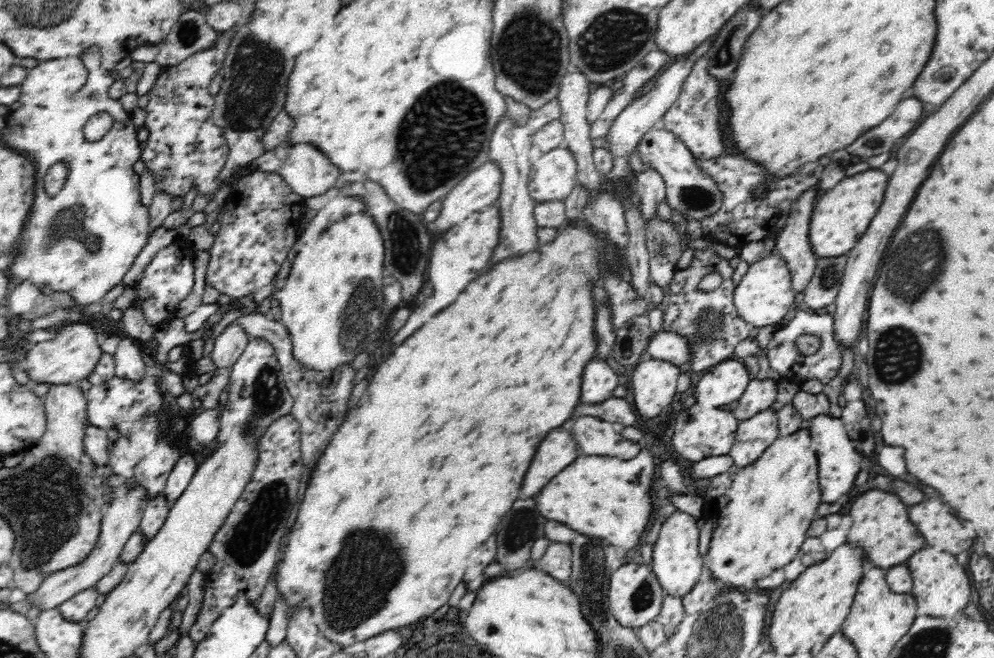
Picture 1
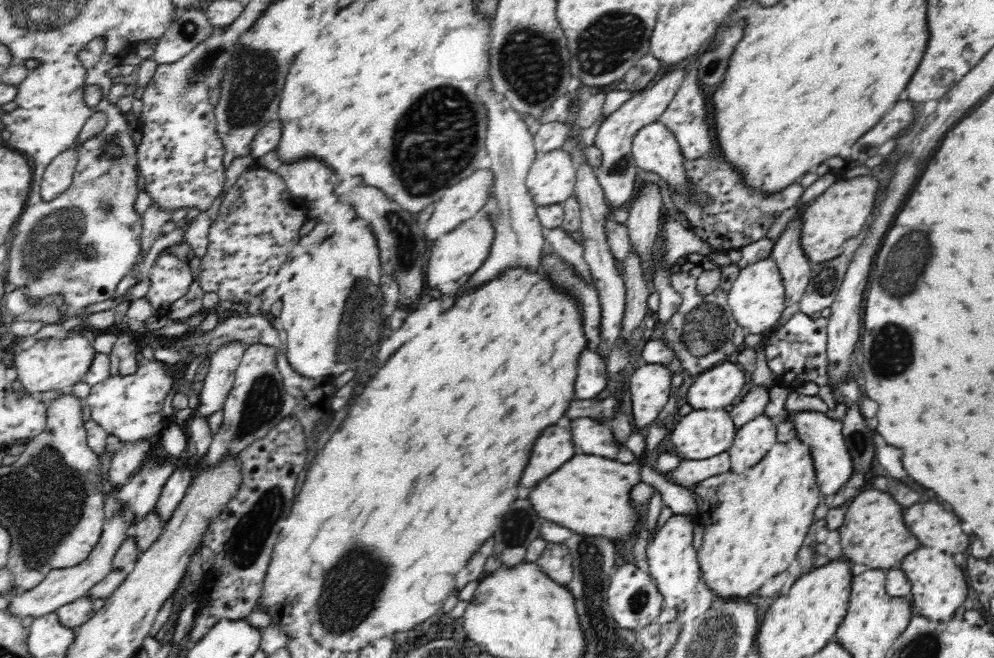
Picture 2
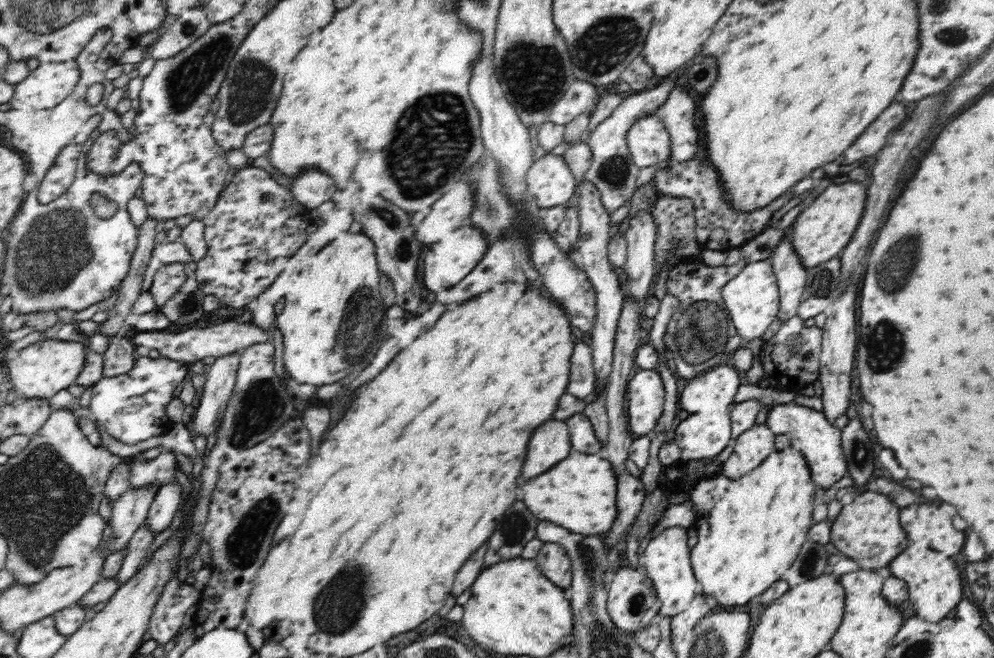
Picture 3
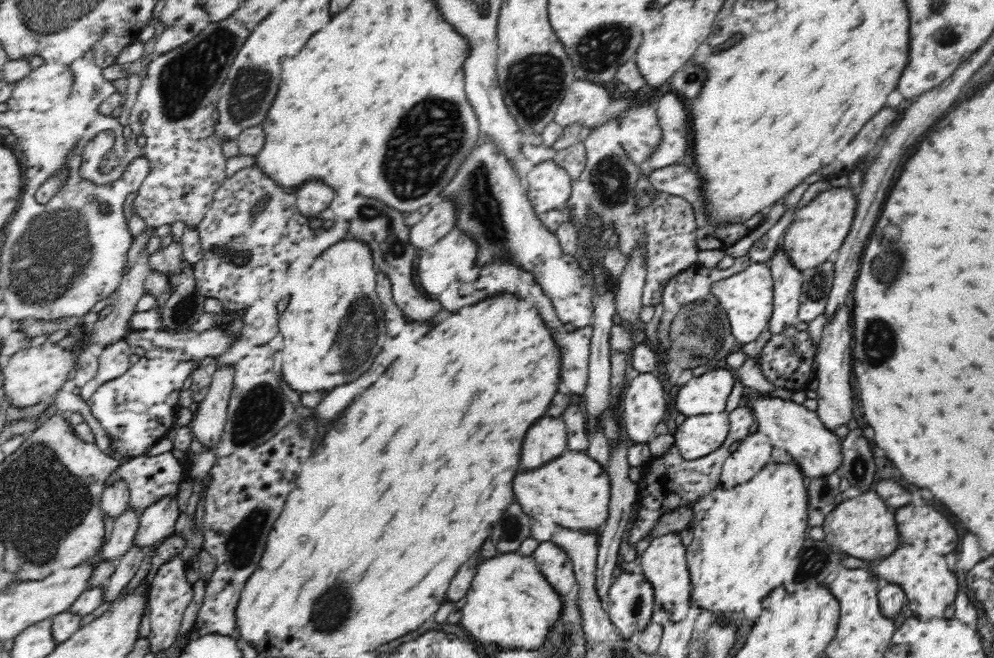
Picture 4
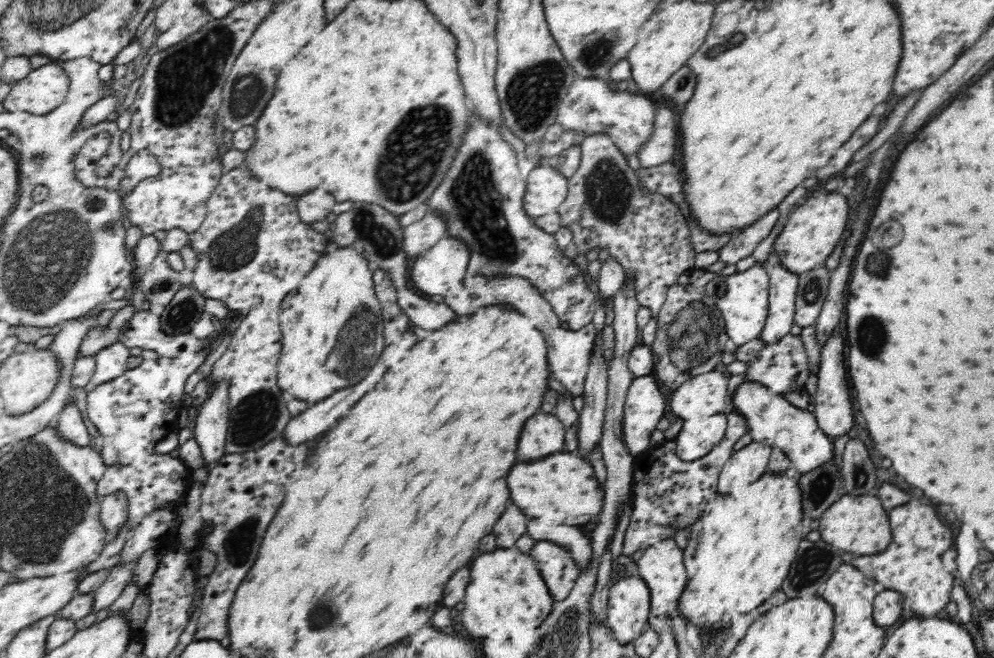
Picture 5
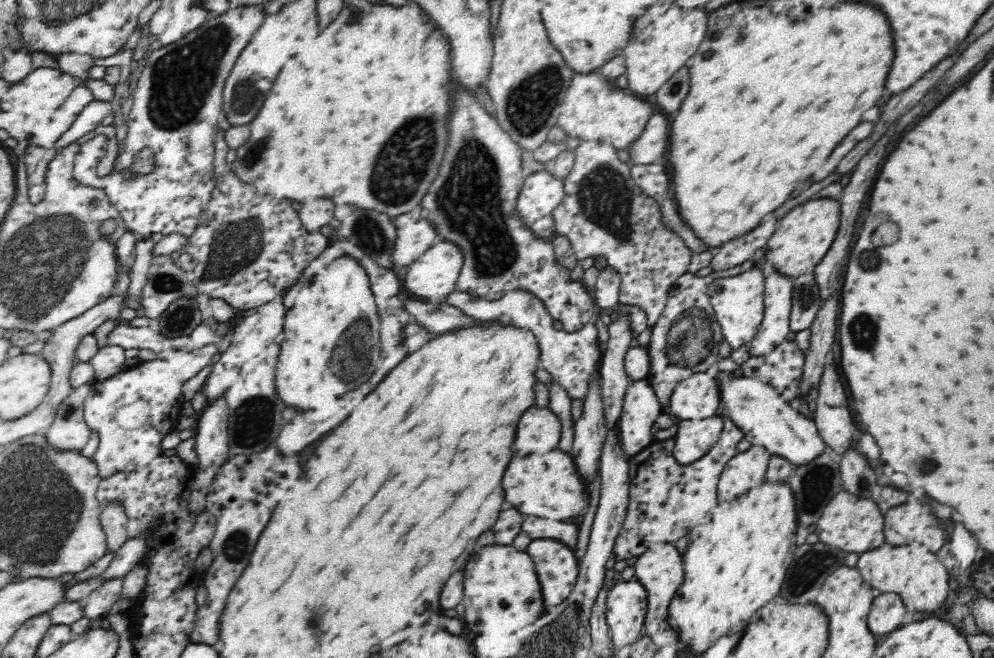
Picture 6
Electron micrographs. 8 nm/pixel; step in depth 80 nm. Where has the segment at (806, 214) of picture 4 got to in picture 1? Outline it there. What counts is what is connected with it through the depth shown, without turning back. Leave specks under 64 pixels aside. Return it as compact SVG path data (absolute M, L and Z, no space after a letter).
M870 168L853 176L845 176L832 189L820 193L808 224L808 241L816 260L846 255L856 246L878 213L888 179L880 169Z

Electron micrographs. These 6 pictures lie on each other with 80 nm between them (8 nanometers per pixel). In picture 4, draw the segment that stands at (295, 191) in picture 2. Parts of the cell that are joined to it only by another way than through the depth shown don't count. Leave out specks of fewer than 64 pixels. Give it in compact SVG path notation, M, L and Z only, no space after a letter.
M308 182L295 192L297 207L304 217L312 218L326 210L334 200L334 190L322 182Z

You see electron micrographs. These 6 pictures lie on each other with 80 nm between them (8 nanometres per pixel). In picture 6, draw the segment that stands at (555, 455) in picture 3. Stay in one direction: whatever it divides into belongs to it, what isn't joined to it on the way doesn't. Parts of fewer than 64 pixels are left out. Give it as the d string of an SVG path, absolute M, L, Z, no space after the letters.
M548 407L528 408L518 422L514 450L524 454L550 452L558 447L562 424L557 414Z

